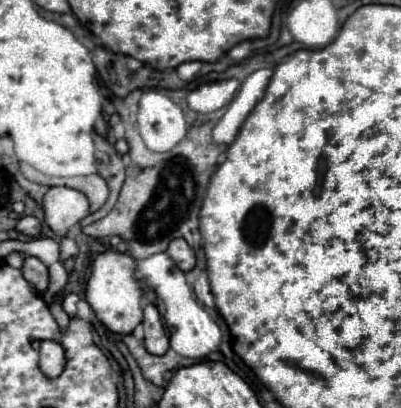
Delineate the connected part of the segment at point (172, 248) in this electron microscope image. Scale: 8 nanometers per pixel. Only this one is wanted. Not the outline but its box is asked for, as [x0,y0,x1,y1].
[167,239,195,271]

